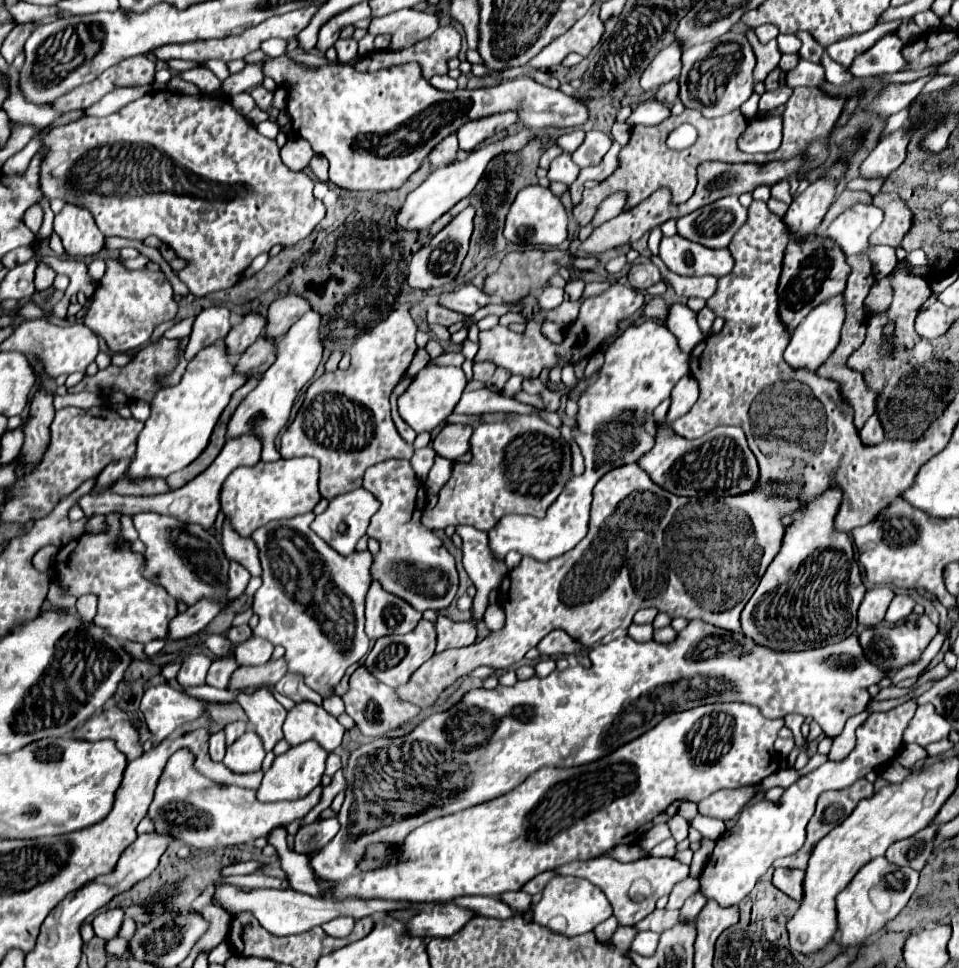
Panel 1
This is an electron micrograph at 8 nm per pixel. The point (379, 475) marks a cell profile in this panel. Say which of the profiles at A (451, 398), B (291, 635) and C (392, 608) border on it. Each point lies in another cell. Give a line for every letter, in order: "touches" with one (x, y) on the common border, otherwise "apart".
A: apart
B: touches (371, 567)
C: touches (397, 595)

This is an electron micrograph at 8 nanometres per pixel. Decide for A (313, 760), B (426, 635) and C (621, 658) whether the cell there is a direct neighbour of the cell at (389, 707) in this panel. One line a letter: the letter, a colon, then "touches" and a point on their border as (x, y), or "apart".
A: apart
B: touches (376, 678)
C: touches (378, 736)

